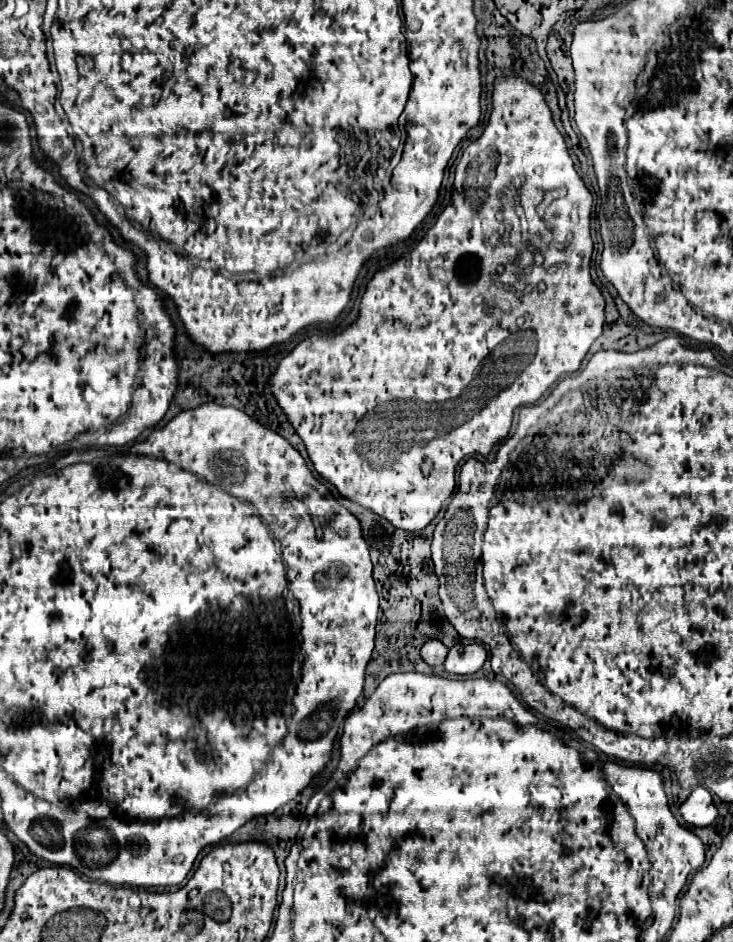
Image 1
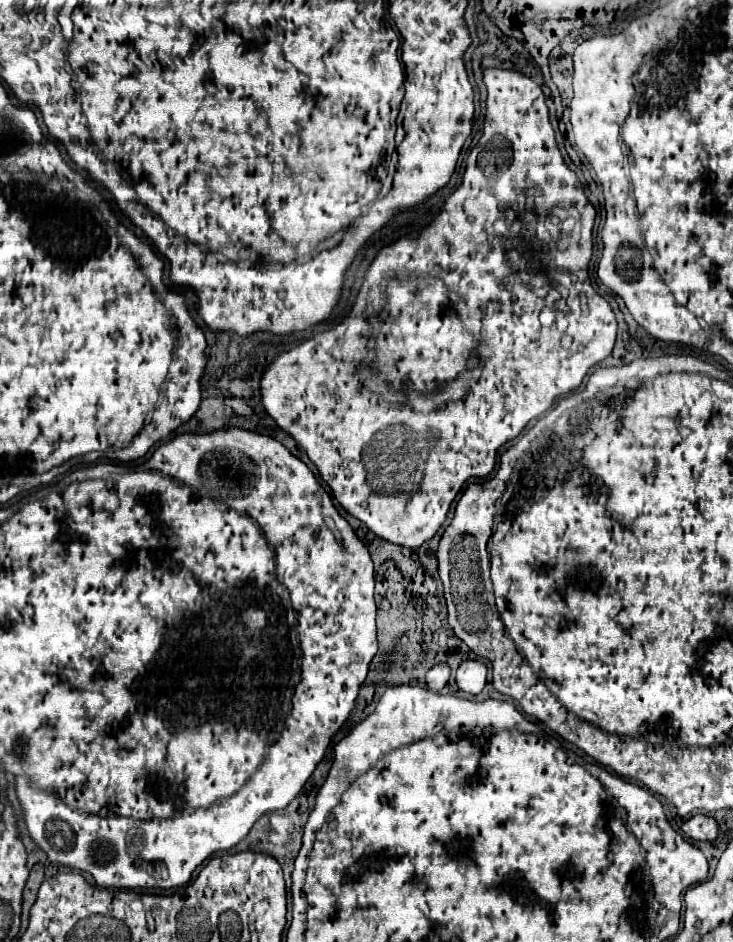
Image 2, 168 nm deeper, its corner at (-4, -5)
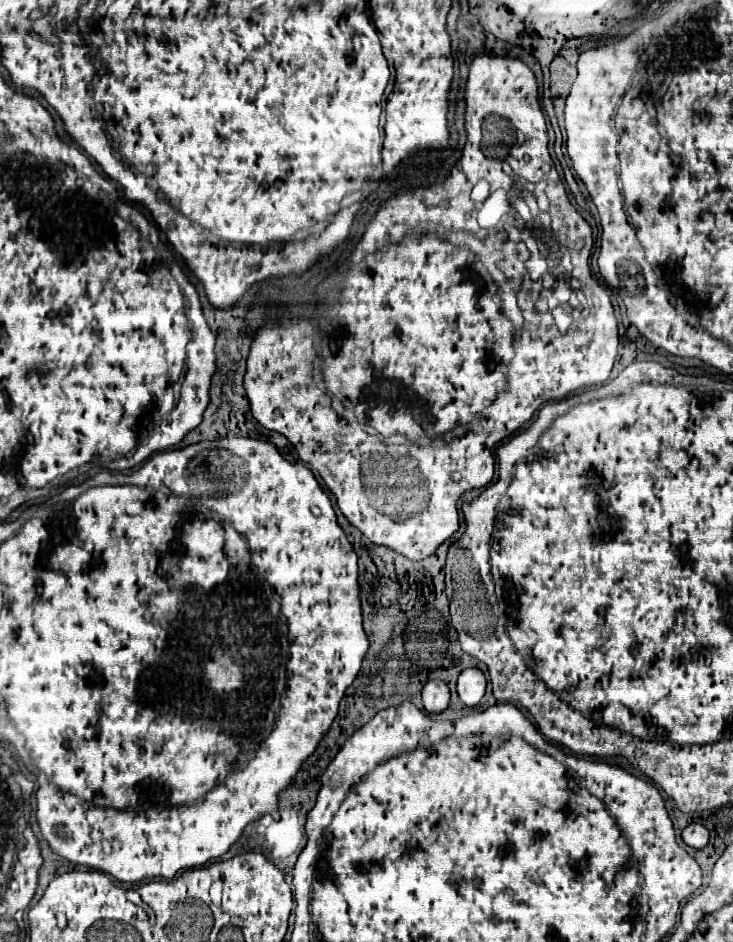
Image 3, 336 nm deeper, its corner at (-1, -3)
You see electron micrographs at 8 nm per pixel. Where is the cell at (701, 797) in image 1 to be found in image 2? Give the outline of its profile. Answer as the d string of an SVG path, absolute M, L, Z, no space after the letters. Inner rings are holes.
M695 815L683 823L683 833L693 841L715 841L717 839L717 823L711 817Z

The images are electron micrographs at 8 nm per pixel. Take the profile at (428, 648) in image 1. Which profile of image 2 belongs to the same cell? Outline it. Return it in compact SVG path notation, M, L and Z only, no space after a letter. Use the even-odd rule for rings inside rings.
M435 665L427 671L427 687L433 693L439 693L449 681L449 665Z

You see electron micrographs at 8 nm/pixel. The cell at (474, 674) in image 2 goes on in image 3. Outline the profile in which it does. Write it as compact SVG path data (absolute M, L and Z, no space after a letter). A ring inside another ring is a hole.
M468 667L458 677L458 695L466 707L476 707L486 691L486 677L478 667Z

